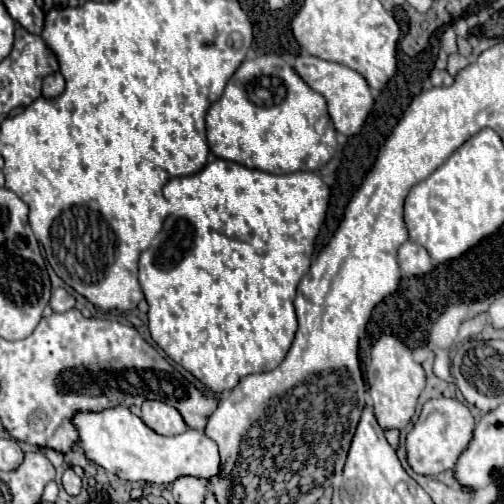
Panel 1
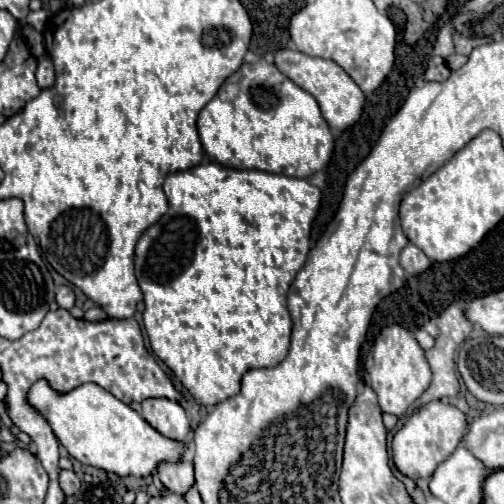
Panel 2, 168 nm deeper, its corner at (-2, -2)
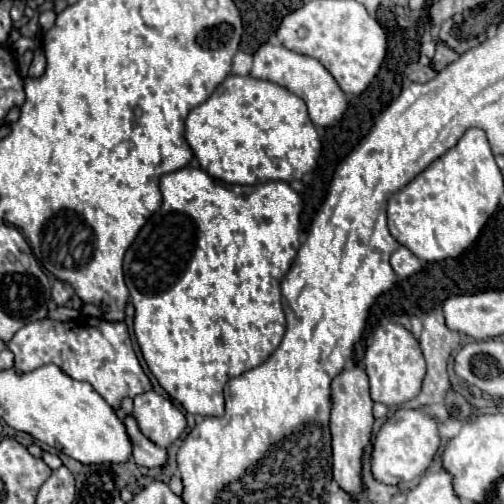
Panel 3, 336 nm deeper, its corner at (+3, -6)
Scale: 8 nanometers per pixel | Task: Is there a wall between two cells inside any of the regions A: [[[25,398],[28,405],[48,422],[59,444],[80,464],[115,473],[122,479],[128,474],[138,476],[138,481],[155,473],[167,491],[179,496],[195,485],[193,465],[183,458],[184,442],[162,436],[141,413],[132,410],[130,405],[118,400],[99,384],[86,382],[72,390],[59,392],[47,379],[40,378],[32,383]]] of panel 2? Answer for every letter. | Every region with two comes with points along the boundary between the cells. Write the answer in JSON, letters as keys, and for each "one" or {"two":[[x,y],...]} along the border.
{"A":{"two":[[182,456],[176,459],[162,459],[155,466],[155,472]]}}

